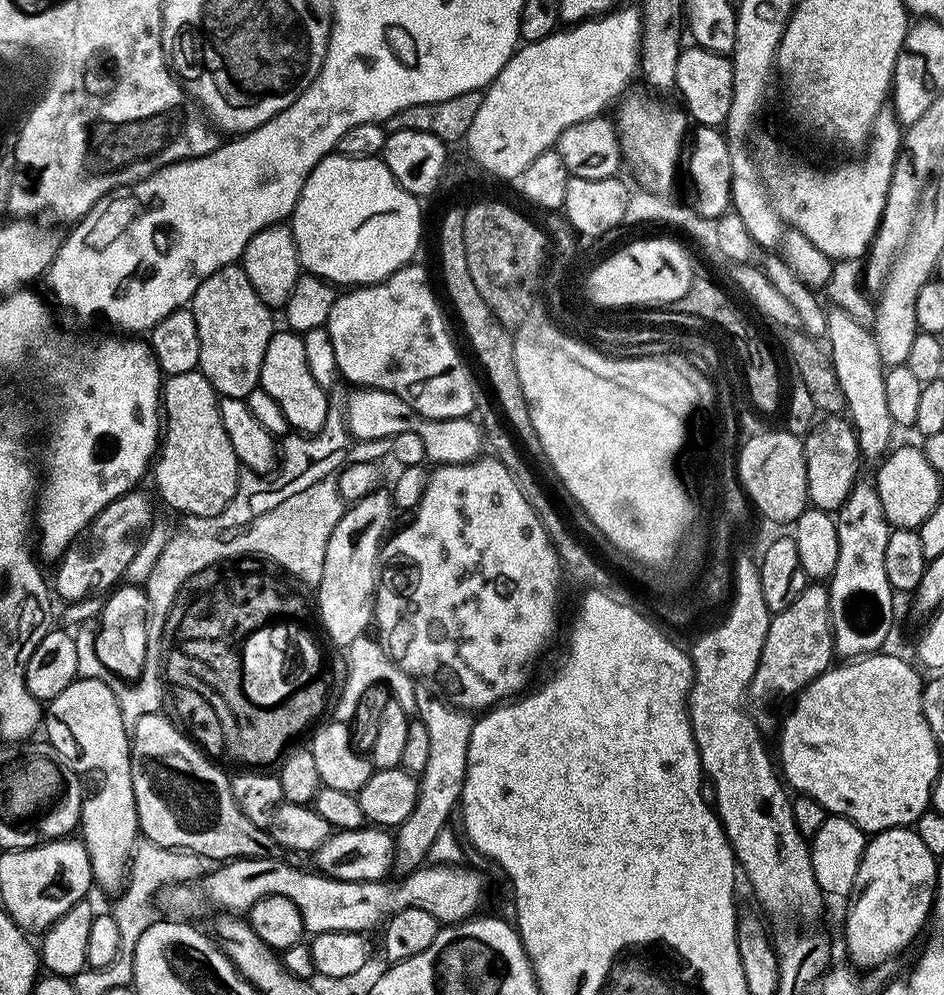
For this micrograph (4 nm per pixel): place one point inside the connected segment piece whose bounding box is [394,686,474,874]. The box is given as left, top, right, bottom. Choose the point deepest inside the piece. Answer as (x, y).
(449, 728)

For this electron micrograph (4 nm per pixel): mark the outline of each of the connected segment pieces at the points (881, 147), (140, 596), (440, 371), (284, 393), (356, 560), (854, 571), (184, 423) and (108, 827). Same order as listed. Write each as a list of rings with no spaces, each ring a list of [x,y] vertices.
[[[884,114],[873,128],[861,160],[840,164],[827,172],[792,152],[783,152],[774,141],[768,140],[764,149],[758,152],[760,178],[772,199],[772,207],[787,227],[800,230],[833,261],[859,261],[868,252],[879,230],[901,147],[900,121],[895,115]]]
[[[140,586],[117,587],[108,598],[100,612],[100,628],[95,629],[97,656],[113,677],[121,676],[121,681],[135,682],[144,672],[144,659],[150,643],[148,598],[145,589]]]
[[[413,262],[407,268],[400,268],[388,277],[387,280],[381,280],[378,284],[369,284],[367,286],[356,286],[345,294],[337,295],[334,306],[328,315],[326,333],[328,340],[332,343],[332,356],[336,359],[336,364],[340,367],[340,372],[349,380],[350,385],[361,388],[380,388],[382,391],[396,392],[398,398],[402,398],[418,414],[426,419],[462,419],[471,417],[472,407],[476,404],[476,384],[472,381],[472,372],[466,365],[460,361],[460,352],[456,349],[456,344],[452,341],[452,336],[448,333],[448,324],[444,321],[444,316],[440,313],[440,304],[436,301],[436,292],[432,289],[432,284],[428,281],[428,272],[424,268],[419,268],[419,263]]]
[[[273,331],[266,346],[266,358],[262,358],[260,371],[260,387],[266,394],[270,394],[270,398],[274,398],[274,402],[278,402],[278,406],[282,406],[282,414],[286,414],[286,422],[291,431],[321,429],[322,424],[330,419],[330,396],[324,393],[323,386],[312,373],[308,348],[304,345],[305,337],[299,332],[283,331]]]
[[[379,487],[360,500],[355,501],[344,511],[338,525],[331,531],[330,539],[326,544],[326,553],[323,559],[322,570],[317,577],[316,604],[320,620],[328,632],[329,640],[342,648],[351,647],[361,639],[364,630],[371,627],[374,614],[368,611],[368,601],[375,597],[376,583],[379,580],[379,554],[385,538],[389,535],[392,526],[393,495],[389,489]]]
[[[857,482],[834,519],[838,530],[838,562],[826,584],[830,594],[832,646],[837,657],[844,656],[840,658],[876,654],[892,632],[897,597],[886,578],[886,542],[893,529],[884,517],[875,483]]]
[[[187,372],[167,377],[162,384],[162,412],[166,417],[166,427],[162,432],[162,443],[154,460],[156,488],[160,496],[184,516],[214,516],[236,497],[242,479],[242,465],[230,446],[230,438],[222,426],[218,393],[212,383],[199,372]]]
[[[90,677],[70,682],[62,694],[47,701],[42,732],[43,728],[53,753],[80,773],[88,791],[82,802],[78,836],[86,846],[95,887],[119,893],[129,876],[140,824],[131,784],[130,728],[123,722],[115,687],[108,680]]]

